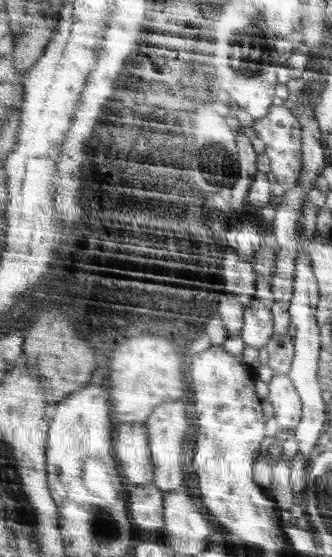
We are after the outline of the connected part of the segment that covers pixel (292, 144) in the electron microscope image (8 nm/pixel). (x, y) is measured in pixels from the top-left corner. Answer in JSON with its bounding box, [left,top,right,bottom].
[254,105,304,190]

